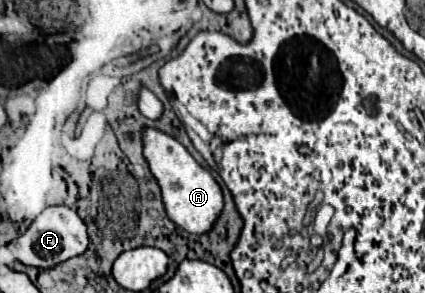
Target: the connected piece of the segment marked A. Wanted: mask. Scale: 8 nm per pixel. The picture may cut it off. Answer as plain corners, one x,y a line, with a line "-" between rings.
150,126
144,128
142,152
150,166
152,176
156,178
160,186
162,202
164,202
164,210
168,218
186,232
192,232
192,234
208,232
224,206
222,190
218,182
212,178
212,174
206,168
202,168
174,136
158,128
150,128

